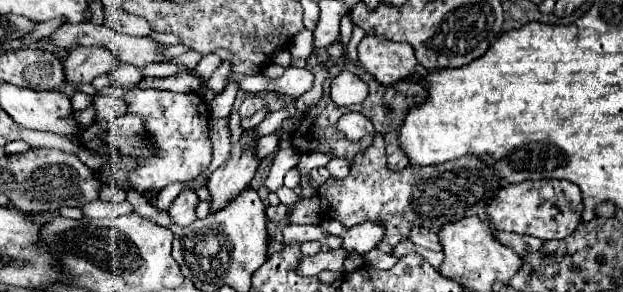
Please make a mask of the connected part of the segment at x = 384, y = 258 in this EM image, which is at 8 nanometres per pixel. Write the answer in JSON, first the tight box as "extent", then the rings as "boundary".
{"extent":[365,250,395,268],"boundary":[[[371,250],[369,254],[365,254],[365,264],[373,266],[373,268],[391,268],[395,264],[395,256],[391,254],[383,254],[379,250]]]}

